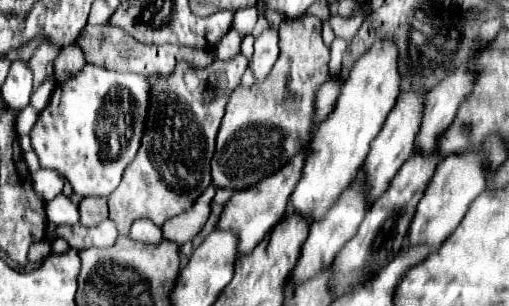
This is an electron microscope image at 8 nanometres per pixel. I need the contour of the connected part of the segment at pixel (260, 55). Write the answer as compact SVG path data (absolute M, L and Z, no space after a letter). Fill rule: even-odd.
M267 31L255 39L255 53L251 57L251 71L257 81L263 81L279 57L277 33Z

